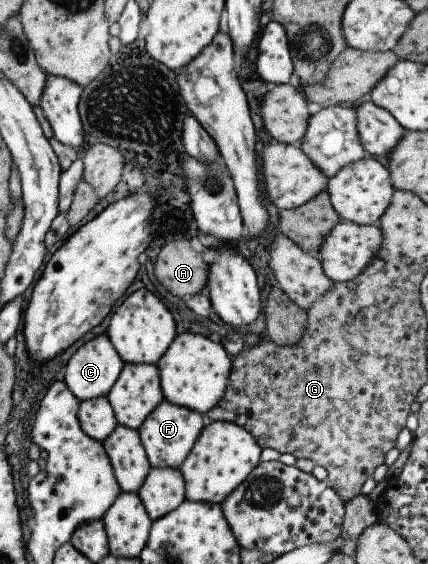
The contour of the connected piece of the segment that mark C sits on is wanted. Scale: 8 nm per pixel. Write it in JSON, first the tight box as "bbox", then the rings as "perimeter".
{"bbox":[62,334,123,401],"perimeter":[[[105,334],[99,335],[85,342],[71,355],[63,367],[62,380],[79,401],[92,400],[106,395],[118,378],[123,364],[111,340]]]}

